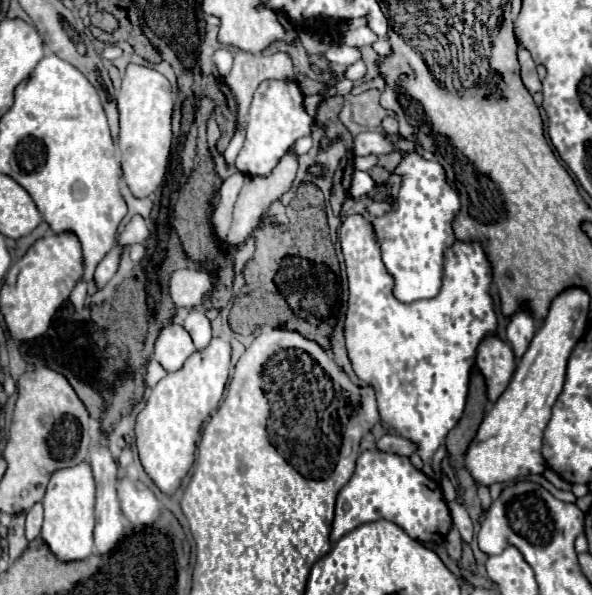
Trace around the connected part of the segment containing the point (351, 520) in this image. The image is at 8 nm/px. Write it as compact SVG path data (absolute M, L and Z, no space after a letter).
M366 449L356 461L352 479L338 493L330 541L336 543L358 525L376 519L388 519L400 525L412 539L420 543L440 543L446 539L452 527L450 509L444 501L438 481L426 477L426 473L416 469L408 457L380 449Z

